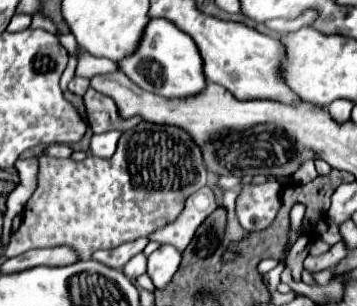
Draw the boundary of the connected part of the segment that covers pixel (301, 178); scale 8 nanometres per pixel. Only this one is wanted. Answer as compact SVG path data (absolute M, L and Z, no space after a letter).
M306 161L294 175L292 179L296 183L310 183L312 179L316 179L316 169L314 169L314 161Z

